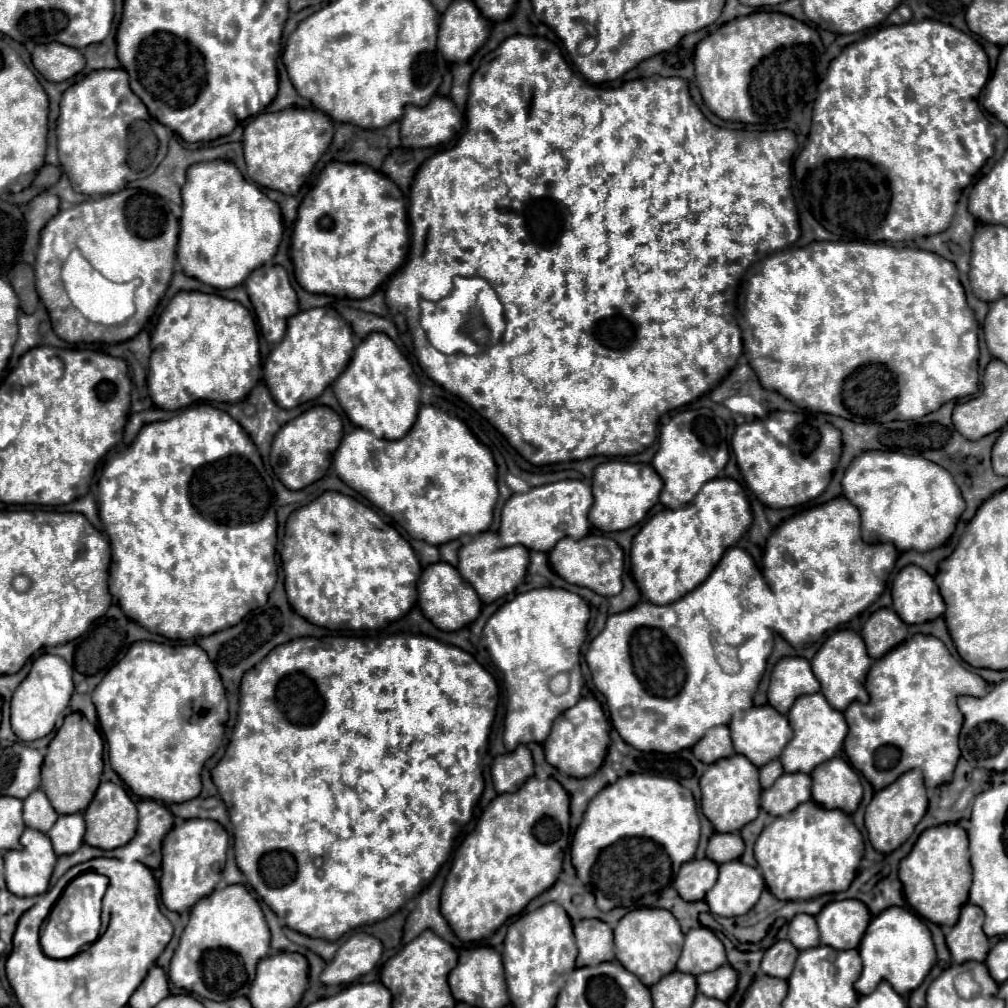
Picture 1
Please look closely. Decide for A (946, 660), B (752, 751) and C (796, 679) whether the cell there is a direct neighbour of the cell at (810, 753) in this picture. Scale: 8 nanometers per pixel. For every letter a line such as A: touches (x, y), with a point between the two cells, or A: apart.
A: touches (847, 730)
B: touches (792, 734)
C: touches (799, 696)

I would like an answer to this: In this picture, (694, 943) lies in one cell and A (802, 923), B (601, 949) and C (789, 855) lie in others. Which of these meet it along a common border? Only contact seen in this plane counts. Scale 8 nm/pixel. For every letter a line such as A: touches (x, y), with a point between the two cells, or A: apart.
A: apart
B: apart
C: apart

